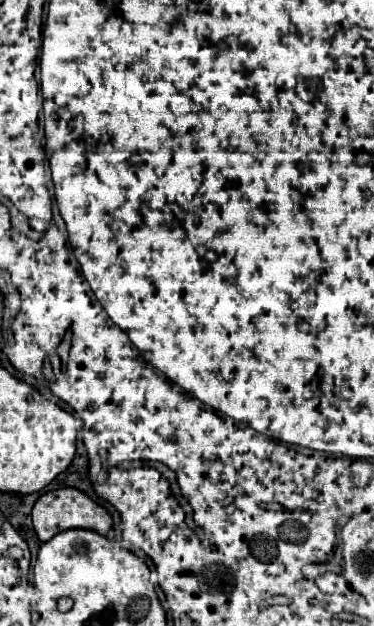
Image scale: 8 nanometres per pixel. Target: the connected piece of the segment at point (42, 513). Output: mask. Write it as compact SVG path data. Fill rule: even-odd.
M63 487L57 491L43 493L37 499L31 517L33 517L33 527L37 533L37 539L41 543L49 541L51 537L55 537L57 533L67 531L67 529L89 529L99 535L107 535L107 531L111 529L111 515L101 505L97 505L93 499L89 499L85 493L81 493L73 487Z

